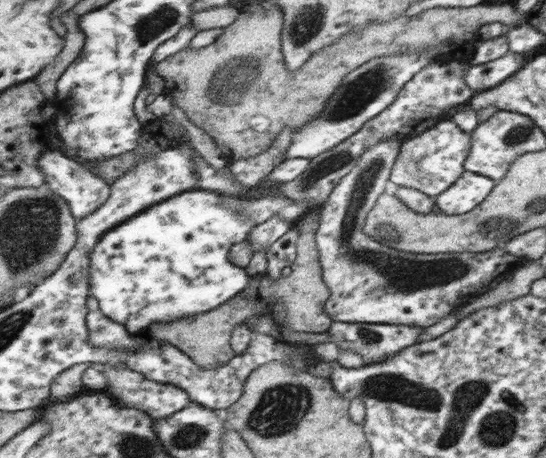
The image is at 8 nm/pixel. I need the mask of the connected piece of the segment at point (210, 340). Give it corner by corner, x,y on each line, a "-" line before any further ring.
320,207
307,211
301,221
297,223
299,238
296,242
296,260
290,266
292,272
287,276
271,278
265,274
252,276
249,279
249,288
241,291
241,296
233,297
225,304
213,308
212,311
190,316
188,319
172,320
171,322
155,322
147,330
146,336
157,342
174,343
182,348
193,360
204,368
218,371
219,366
233,360
237,351
233,348
233,329
243,323
252,312
271,312
277,307
285,307
287,321
285,328
303,332
325,332
332,326
332,318
324,311
327,299
332,296
330,288
324,283
320,256
316,247
316,230
319,226

